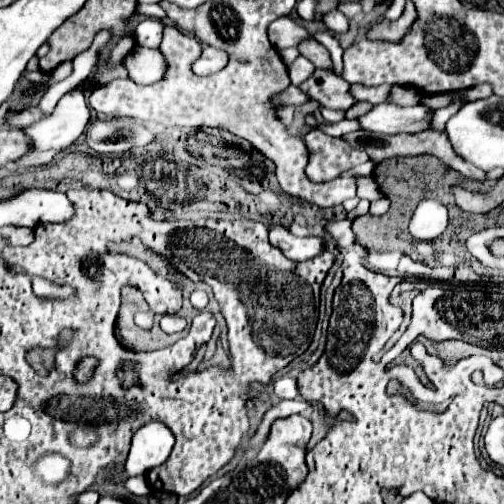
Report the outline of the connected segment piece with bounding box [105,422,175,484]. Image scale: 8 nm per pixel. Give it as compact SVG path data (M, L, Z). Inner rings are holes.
M149 422L133 434L131 452L119 472L109 472L105 482L119 484L131 476L143 476L167 460L175 438L163 422Z

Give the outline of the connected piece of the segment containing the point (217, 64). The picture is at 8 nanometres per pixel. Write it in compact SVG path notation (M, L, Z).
M203 46L201 56L195 60L195 64L191 68L197 76L209 76L209 74L219 72L225 64L227 64L225 52L219 52L217 48L211 48L211 46Z

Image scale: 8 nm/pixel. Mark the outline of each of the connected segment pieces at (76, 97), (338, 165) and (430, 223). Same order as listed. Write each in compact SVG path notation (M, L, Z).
M81 90L67 92L51 116L31 124L25 130L31 140L35 140L35 148L31 150L61 150L71 146L85 132L89 118L91 110L87 106L85 94Z
M311 130L305 136L305 144L309 148L305 174L311 182L335 180L345 170L370 160L364 149L353 148L343 138L331 138L321 130Z
M425 198L417 204L413 218L409 222L409 232L417 240L435 240L447 228L447 208L431 198Z

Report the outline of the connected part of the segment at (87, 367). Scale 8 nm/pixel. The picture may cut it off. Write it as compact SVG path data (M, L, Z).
M91 356L81 358L81 360L75 364L75 368L73 368L73 378L75 378L75 382L79 382L79 384L89 382L89 380L93 378L95 368L97 368L97 360L95 360L95 358L91 358Z

